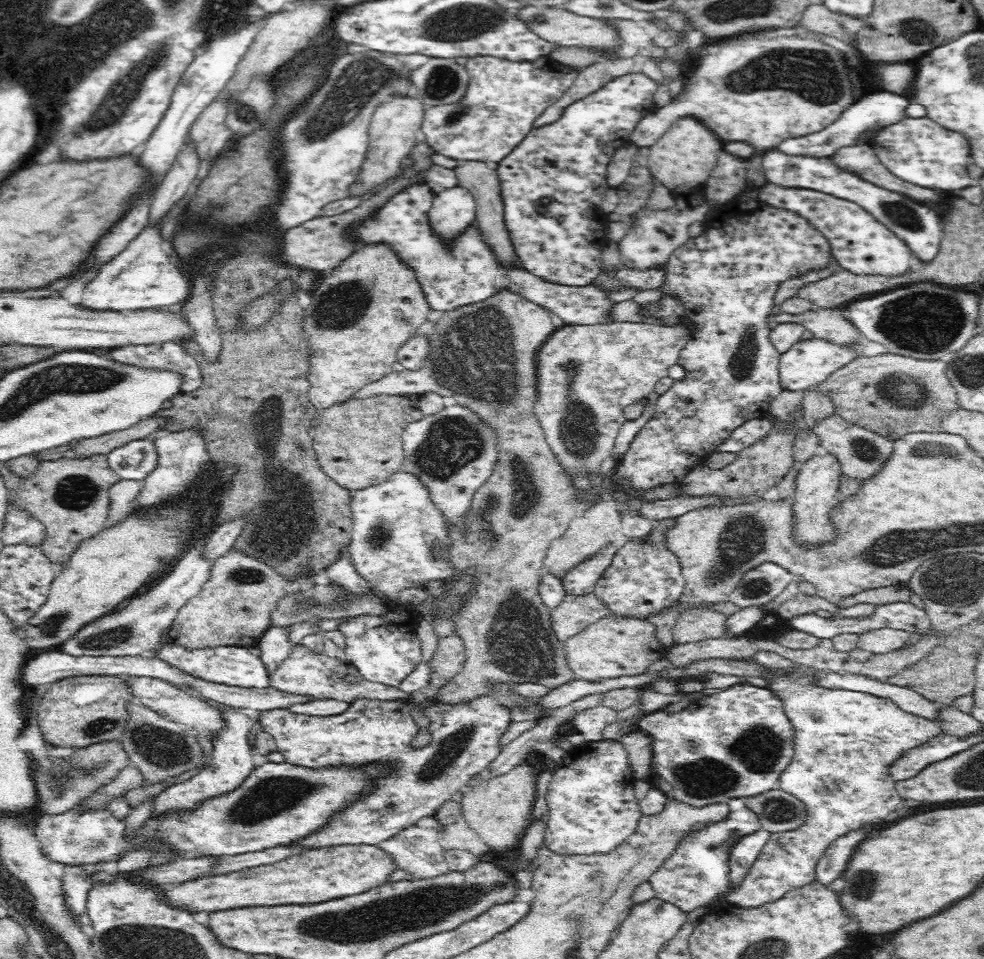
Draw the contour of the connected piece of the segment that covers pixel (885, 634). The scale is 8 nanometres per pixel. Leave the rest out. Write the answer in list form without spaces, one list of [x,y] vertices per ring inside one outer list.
[[[881,628],[858,635],[857,646],[872,654],[888,654],[902,648],[908,642],[908,636],[908,631]]]

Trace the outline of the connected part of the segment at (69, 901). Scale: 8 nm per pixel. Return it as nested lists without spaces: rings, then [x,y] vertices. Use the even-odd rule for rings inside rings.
[[[106,864],[63,867],[60,877],[63,882],[65,901],[67,907],[73,912],[76,918],[87,910],[87,896],[89,890],[93,887],[90,879],[88,879],[92,878],[92,875],[88,874],[103,870],[105,867],[107,867]]]

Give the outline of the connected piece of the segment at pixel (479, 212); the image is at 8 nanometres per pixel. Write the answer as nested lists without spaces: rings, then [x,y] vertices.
[[[467,160],[459,161],[458,166],[453,169],[460,187],[466,188],[473,195],[476,204],[476,226],[484,234],[487,243],[494,248],[496,257],[500,258],[500,263],[502,265],[510,265],[512,262],[518,263],[512,243],[508,240],[508,232],[505,229],[504,206],[501,200],[500,179],[496,172],[496,164],[482,160]]]

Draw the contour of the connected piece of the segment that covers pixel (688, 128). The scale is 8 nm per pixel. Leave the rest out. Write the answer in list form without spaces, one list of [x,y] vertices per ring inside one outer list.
[[[682,118],[672,125],[672,128],[649,147],[647,165],[649,171],[655,176],[670,192],[683,185],[696,185],[700,180],[708,180],[708,176],[714,170],[716,152],[722,148],[722,142],[704,128],[694,118]]]

